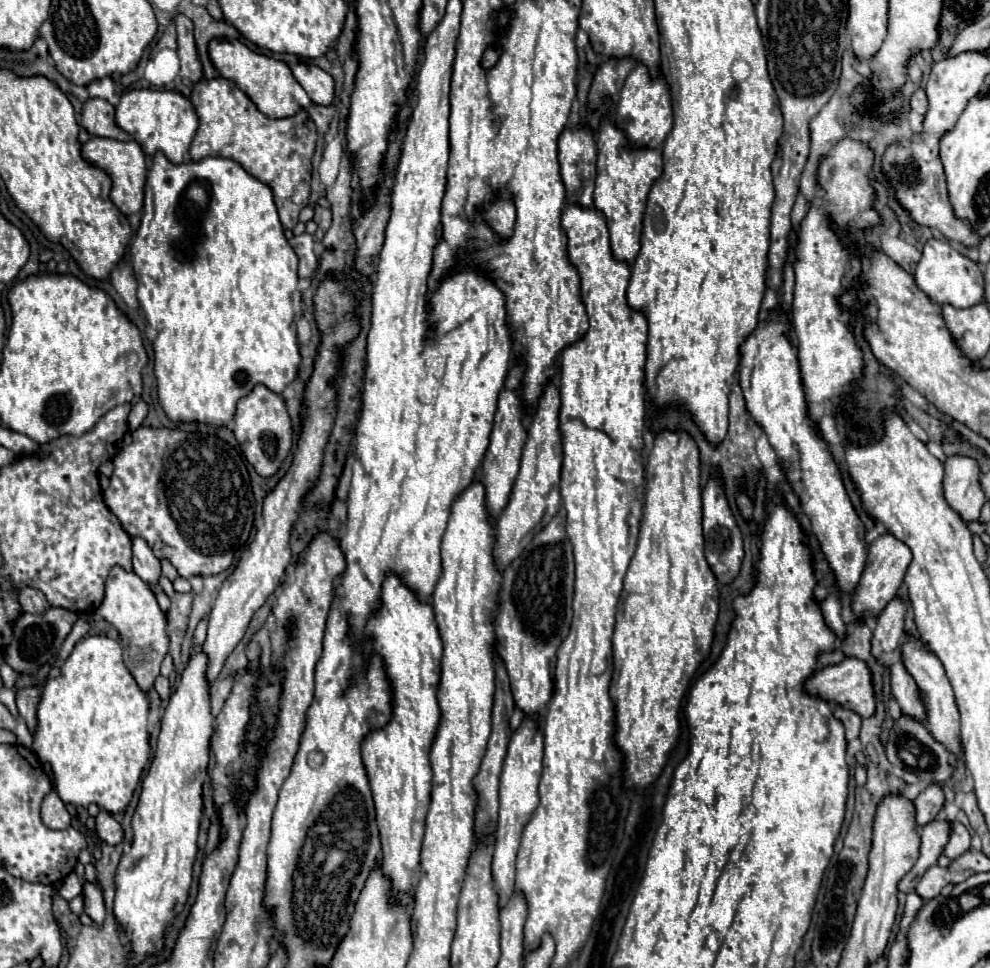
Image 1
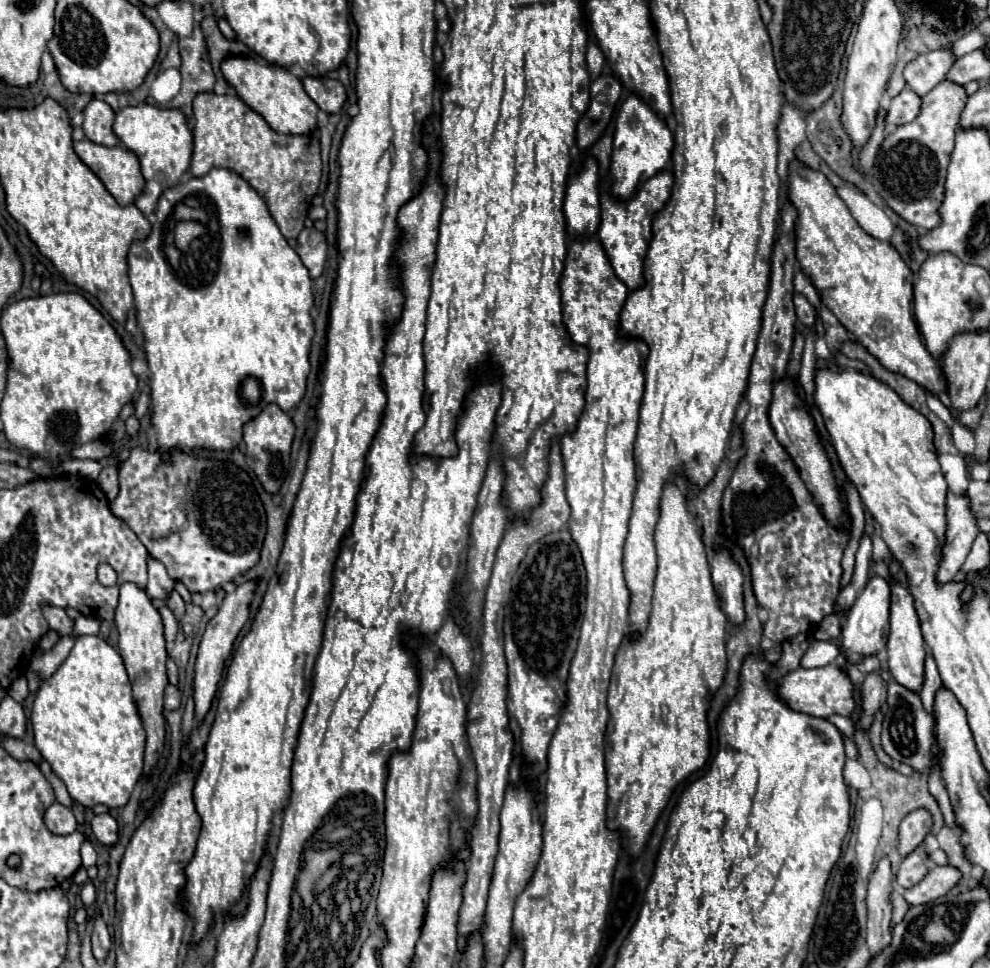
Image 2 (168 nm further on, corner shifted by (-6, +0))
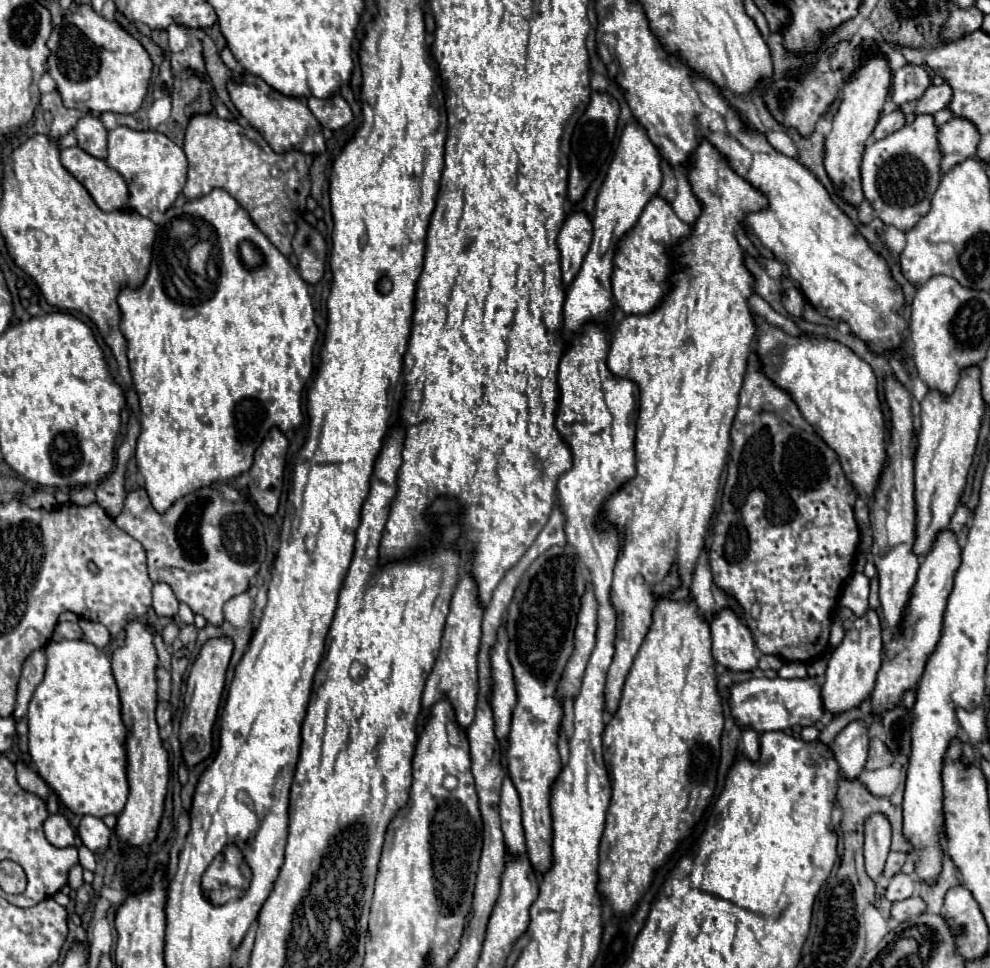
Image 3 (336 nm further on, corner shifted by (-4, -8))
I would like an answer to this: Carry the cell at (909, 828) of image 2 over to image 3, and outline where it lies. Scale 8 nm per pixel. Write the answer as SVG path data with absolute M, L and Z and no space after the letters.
M890 851L888 859L886 859L886 865L884 865L884 871L882 871L882 877L890 879L892 875L896 875L896 873L902 869L904 859L906 859L906 853L896 853L896 851Z

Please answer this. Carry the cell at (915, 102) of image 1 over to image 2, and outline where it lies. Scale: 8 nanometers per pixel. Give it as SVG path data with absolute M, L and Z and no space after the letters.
M904 89L898 97L894 97L890 101L886 121L896 123L896 125L912 123L920 113L920 105L922 105L922 97L916 97L916 93L912 93L912 89Z

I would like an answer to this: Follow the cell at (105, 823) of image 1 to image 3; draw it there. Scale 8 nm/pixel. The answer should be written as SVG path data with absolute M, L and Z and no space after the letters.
M84 815L78 825L78 837L92 853L104 853L110 845L112 831L104 825L102 819L94 815Z

